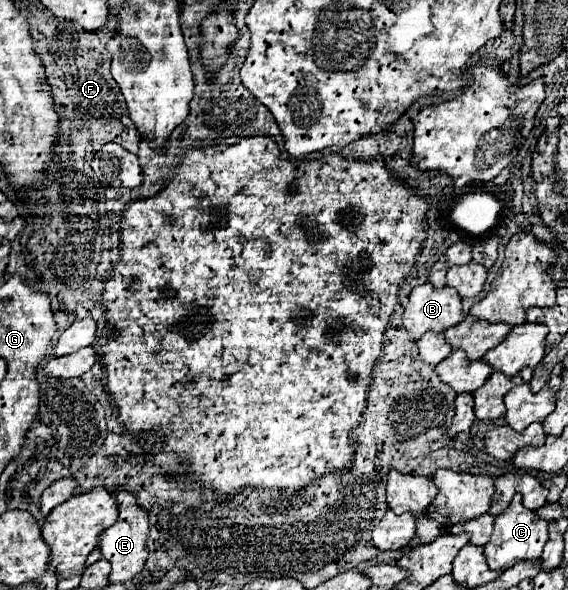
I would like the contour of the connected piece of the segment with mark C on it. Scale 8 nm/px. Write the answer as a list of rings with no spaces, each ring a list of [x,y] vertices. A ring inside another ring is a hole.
[[[515,494],[511,504],[507,506],[507,510],[495,518],[495,528],[493,528],[491,540],[483,546],[487,564],[489,564],[491,570],[507,570],[509,566],[515,566],[521,560],[541,558],[541,552],[543,552],[543,546],[545,546],[547,538],[549,538],[547,522],[539,520],[539,516],[535,512],[527,510],[521,504],[519,494]]]

